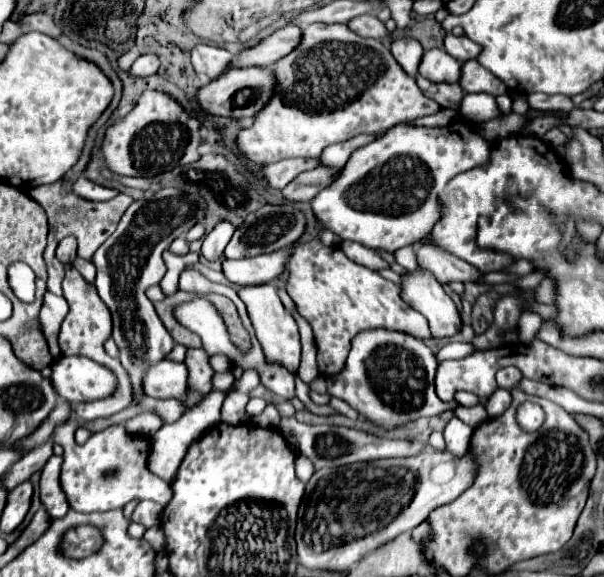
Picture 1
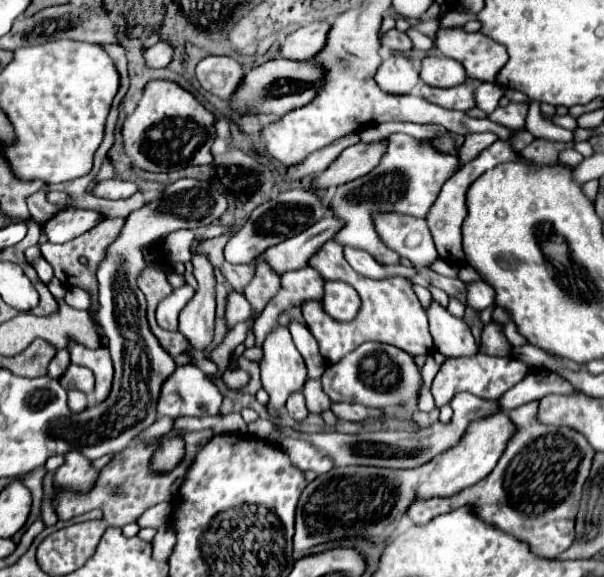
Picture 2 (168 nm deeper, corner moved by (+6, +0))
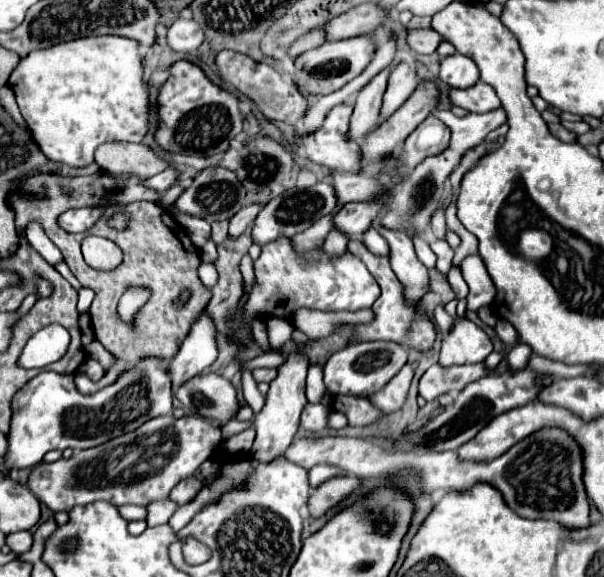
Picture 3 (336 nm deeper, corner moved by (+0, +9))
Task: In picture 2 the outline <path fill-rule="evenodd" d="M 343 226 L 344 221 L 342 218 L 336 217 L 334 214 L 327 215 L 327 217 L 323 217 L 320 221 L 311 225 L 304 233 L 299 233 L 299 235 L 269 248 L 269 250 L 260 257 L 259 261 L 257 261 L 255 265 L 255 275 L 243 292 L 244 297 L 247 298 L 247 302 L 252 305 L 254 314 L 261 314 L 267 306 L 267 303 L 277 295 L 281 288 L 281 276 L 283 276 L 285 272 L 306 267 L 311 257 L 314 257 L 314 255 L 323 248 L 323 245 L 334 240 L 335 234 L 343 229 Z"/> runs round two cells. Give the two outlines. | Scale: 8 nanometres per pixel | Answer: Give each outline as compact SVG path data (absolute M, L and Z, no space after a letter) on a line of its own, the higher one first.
M334 214L327 215L327 217L323 217L320 221L311 225L304 233L299 233L299 235L287 241L283 241L269 248L259 260L264 260L264 262L269 263L269 265L273 267L274 272L277 272L277 274L281 276L283 276L285 272L302 269L308 265L311 257L314 257L314 255L323 248L323 245L334 240L335 234L343 229L343 226L344 221L342 218L336 217Z
M264 260L257 261L256 271L251 283L244 289L244 297L252 305L254 314L261 314L267 303L277 295L281 288L281 275Z

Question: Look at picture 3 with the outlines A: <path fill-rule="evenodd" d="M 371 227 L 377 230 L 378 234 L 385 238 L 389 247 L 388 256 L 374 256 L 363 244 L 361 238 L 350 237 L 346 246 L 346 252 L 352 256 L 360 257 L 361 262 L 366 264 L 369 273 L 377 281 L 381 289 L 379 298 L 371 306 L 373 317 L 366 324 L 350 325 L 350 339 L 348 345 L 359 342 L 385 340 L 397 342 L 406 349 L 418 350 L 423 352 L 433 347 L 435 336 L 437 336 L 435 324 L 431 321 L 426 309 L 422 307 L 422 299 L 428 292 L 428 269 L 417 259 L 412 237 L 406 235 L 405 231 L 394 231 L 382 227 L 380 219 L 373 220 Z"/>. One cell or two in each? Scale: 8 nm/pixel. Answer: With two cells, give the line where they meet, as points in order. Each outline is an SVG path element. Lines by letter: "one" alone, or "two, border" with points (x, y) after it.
A: two, border (388, 256), (390, 269), (401, 284), (404, 298), (412, 304), (420, 302)

